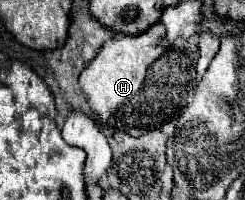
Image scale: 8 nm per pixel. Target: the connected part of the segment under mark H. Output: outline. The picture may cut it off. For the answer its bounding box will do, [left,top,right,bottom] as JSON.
[79,23,199,137]

